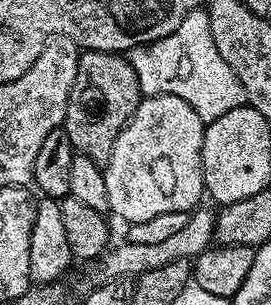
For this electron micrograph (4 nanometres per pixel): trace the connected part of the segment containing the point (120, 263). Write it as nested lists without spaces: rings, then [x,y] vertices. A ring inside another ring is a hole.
[[[200,206],[189,215],[186,226],[178,230],[171,238],[166,238],[157,244],[139,242],[121,242],[120,245],[109,247],[104,255],[99,257],[96,269],[88,276],[89,289],[97,288],[99,284],[104,284],[107,280],[122,280],[125,278],[135,278],[146,274],[146,270],[158,270],[158,266],[167,266],[169,262],[179,260],[192,260],[200,256],[207,248],[213,247],[216,234],[216,215],[205,206]]]

